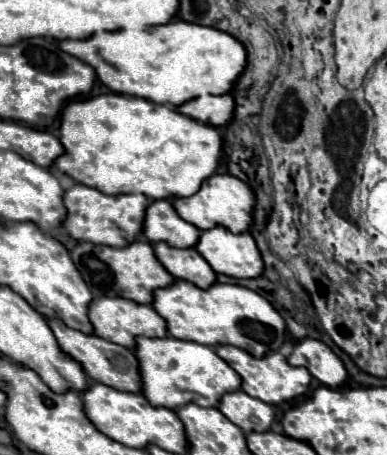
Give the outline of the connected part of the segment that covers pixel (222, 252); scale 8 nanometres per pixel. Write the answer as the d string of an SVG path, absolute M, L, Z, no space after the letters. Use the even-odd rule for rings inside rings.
M212 227L200 233L196 249L214 273L248 279L258 277L264 269L260 251L250 233L234 235L226 227Z

